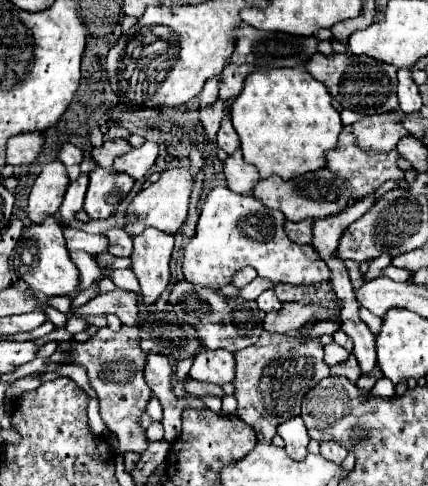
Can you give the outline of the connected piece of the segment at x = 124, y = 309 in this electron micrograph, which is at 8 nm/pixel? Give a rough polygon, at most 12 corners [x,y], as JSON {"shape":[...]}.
{"shape":[[114,290],[94,296],[76,316],[116,314],[122,324],[138,326],[138,294]]}

